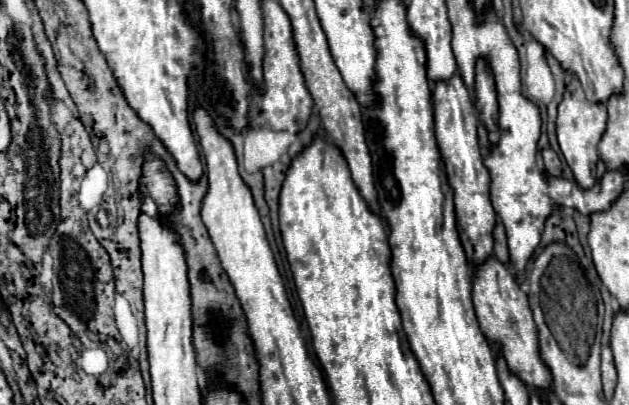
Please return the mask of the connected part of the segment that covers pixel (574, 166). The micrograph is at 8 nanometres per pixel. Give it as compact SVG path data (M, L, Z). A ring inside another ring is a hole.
M569 83L563 93L563 101L557 107L557 137L559 137L561 153L567 161L567 165L571 167L575 181L585 189L593 187L593 183L595 183L595 165L599 159L597 145L599 145L601 135L605 131L605 123L607 123L605 103L587 101L581 85Z

